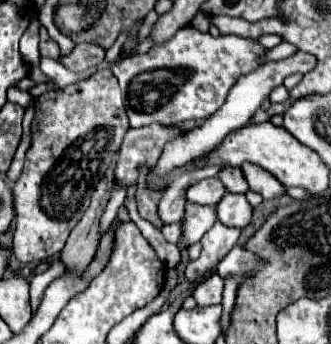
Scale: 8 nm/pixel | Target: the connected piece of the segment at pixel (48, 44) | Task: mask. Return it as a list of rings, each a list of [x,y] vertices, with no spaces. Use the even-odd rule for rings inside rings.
[[[44,26],[40,28],[40,54],[42,58],[54,58],[54,60],[60,58],[60,46],[48,36]]]

